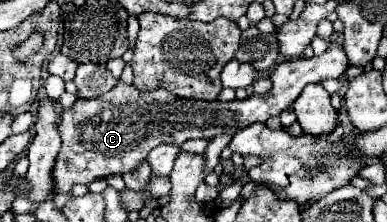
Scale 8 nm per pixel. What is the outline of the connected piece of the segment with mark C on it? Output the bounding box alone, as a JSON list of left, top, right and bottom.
[54,47,346,193]

